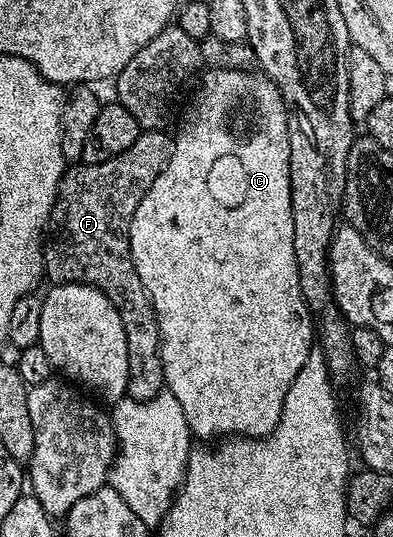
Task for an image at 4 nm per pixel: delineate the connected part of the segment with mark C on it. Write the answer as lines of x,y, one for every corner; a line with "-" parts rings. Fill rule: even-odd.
213,68
209,73
206,71
200,77
201,89
197,92
197,97
193,100
193,105
185,112
185,121
181,124
177,136
172,137
173,153
167,162
165,169
159,174
159,178
155,178
155,182
151,182
151,186
147,190
147,194
143,194
143,198
139,202
139,206
135,210
135,214
131,218
131,226
129,227
129,249
131,250
131,258
135,262
135,270
139,274
139,278
145,287
145,293
148,294
149,300
153,303
153,309
157,315
157,325
161,331
161,357
163,358
163,374
165,375
165,385
167,391
175,394
175,398
179,398
179,406
183,406
183,414
189,423
190,433
194,437
202,436
202,441
209,442
213,432
225,432
230,437
235,436
252,436
254,438
264,438
269,436
275,430
275,426
281,417
281,411
285,408
285,399
287,398
287,390
291,390
291,386
295,382
295,378
299,374
299,370
303,370
303,362
307,362
309,353
315,348
315,316
309,310
309,303
305,301
305,295
301,289
301,275
297,269
297,255
295,254
295,218
293,217
293,207
291,206
291,178
289,177
289,163
291,162
291,146
289,145
289,134
291,131
291,116
287,111
287,100
283,95
277,83
269,79
268,76
260,71
244,72
241,68

